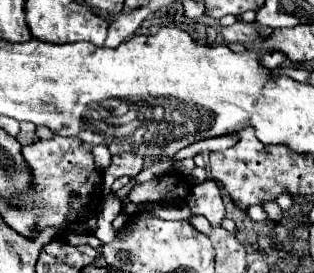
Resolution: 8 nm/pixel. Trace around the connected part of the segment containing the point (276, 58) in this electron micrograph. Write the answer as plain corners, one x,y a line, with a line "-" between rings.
267,52
267,54
263,54
263,66
267,66
269,70
273,70
273,68
279,68
283,62
285,62
287,58
285,58
285,54
283,52

